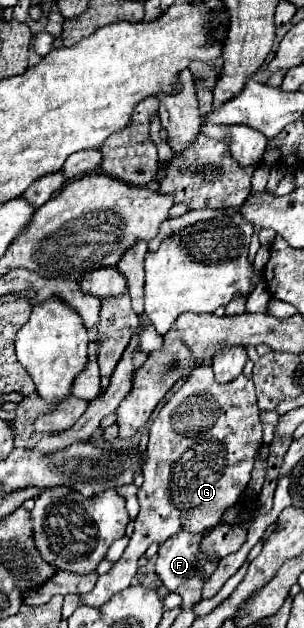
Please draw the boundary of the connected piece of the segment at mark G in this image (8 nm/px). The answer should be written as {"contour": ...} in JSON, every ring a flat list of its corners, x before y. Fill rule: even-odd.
{"contour":[[205,364,193,366,185,384,165,402,165,406,157,412,157,416,151,424,147,462,143,468,145,482,137,492,141,510,135,520,135,530,129,540,129,546,125,548,125,552,117,560,117,564,107,574,99,576,91,594,79,596,81,606,99,608,111,596,125,590,137,572,139,556,145,554,145,550,153,542,163,544,167,538,171,538,179,532,199,534,199,532,205,532,205,530,217,526,221,522,223,512,231,504,235,504,239,500,239,496,245,492,249,478,251,478,255,458,257,458,257,452,261,446,263,446,263,422,259,418,259,408,255,402,255,386,253,386,252,377,240,374,229,383,219,384,213,378,211,366,205,366],[203,434,207,434,209,440,217,440,217,442,205,442]]}

